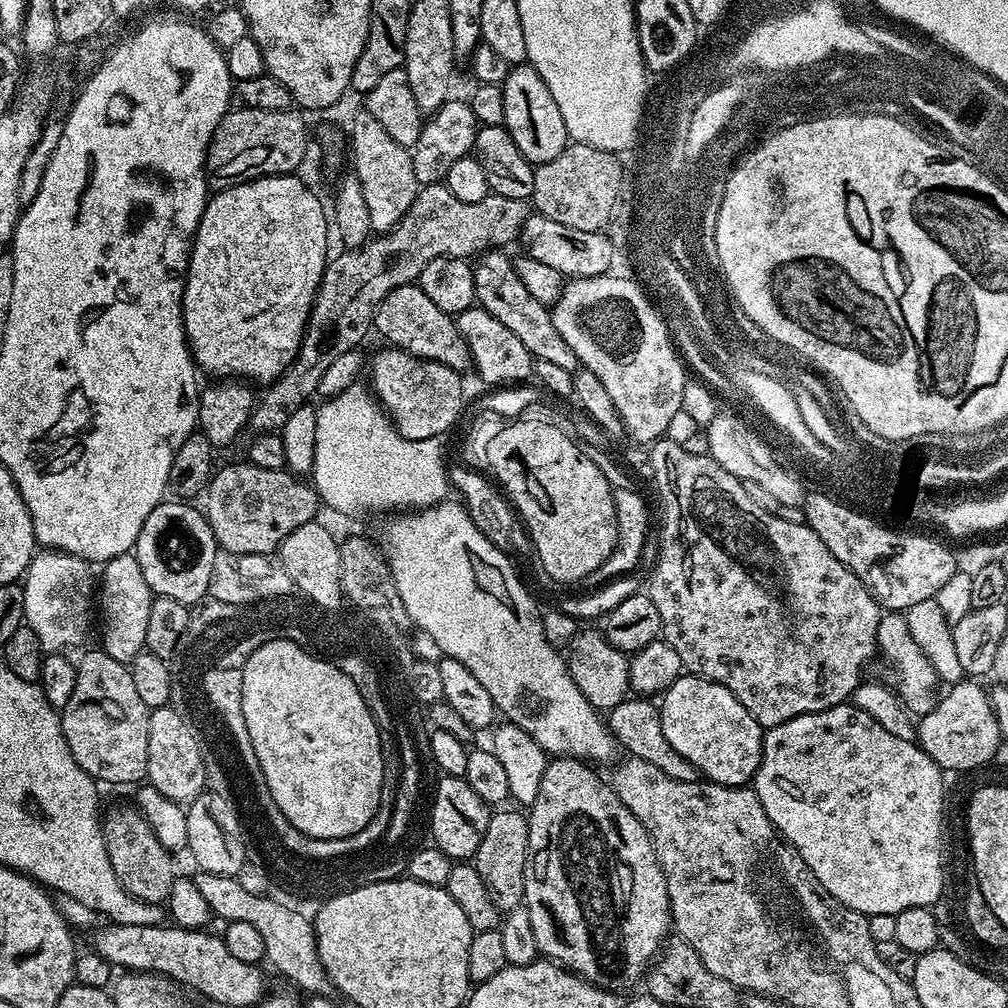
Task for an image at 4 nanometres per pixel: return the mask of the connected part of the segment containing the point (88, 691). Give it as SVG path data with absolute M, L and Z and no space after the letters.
M97 650L78 660L76 673L78 682L74 682L74 694L70 694L70 702L66 702L60 717L74 762L97 782L139 785L148 774L150 709L138 698L131 667Z

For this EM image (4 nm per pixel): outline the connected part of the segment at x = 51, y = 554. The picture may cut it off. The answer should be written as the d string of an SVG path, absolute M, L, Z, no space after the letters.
M40 550L32 557L22 577L24 590L24 618L27 627L38 634L38 642L45 653L67 653L88 636L94 614L93 565L87 560L71 556L69 552Z

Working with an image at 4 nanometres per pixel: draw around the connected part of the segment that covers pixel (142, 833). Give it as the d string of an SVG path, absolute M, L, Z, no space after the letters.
M135 807L116 808L109 816L103 817L102 831L106 842L106 854L110 854L110 866L114 866L118 882L122 882L124 889L135 900L163 905L170 894L174 877L174 856L164 849L162 842L158 842L158 834L154 834L146 817Z

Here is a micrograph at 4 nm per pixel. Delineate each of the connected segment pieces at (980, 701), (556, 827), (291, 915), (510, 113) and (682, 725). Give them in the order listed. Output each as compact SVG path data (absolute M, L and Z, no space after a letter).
M957 682L947 689L948 693L937 699L934 707L918 720L918 743L920 749L937 764L941 770L968 772L971 768L980 768L983 764L991 765L995 752L1002 743L998 718L992 709L992 702L987 691L983 692L976 682Z
M558 756L549 759L546 770L542 774L542 786L538 786L538 798L530 805L527 813L530 842L528 843L528 857L526 858L526 882L524 883L523 907L527 908L530 916L530 925L534 930L534 942L541 957L547 958L569 972L595 984L597 988L607 988L610 992L623 993L624 988L632 988L636 983L645 979L650 965L657 959L662 945L670 932L672 913L668 911L668 891L666 878L660 869L652 839L647 830L630 814L630 810L618 798L612 789L611 783L604 780L596 772L595 767L589 766L585 761L575 760L572 756Z
M197 871L194 879L213 917L221 916L224 922L250 922L250 926L258 929L258 934L262 934L262 942L266 942L264 954L267 963L272 963L290 983L297 984L307 994L320 994L329 987L324 967L316 953L313 921L295 913L287 903L279 904L271 900L268 894L260 895L244 890L237 877Z
M523 63L509 67L502 87L506 98L506 118L503 125L512 133L514 142L522 150L522 154L528 156L528 161L533 166L558 158L563 148L568 147L570 137L566 130L566 122L562 122L560 117L558 102L552 100L550 86L546 86L542 78L536 75L535 68Z
M682 674L663 692L658 707L662 734L666 734L670 746L674 746L674 750L678 750L686 762L693 764L701 777L714 784L725 784L727 788L747 785L755 777L762 758L765 729L746 710L746 706L742 706L742 702L730 694L726 686L704 680L701 676Z

